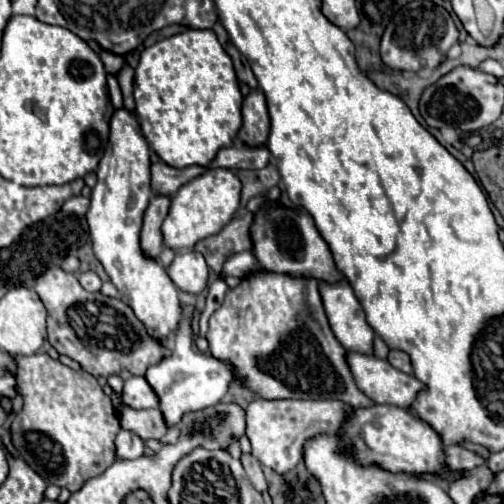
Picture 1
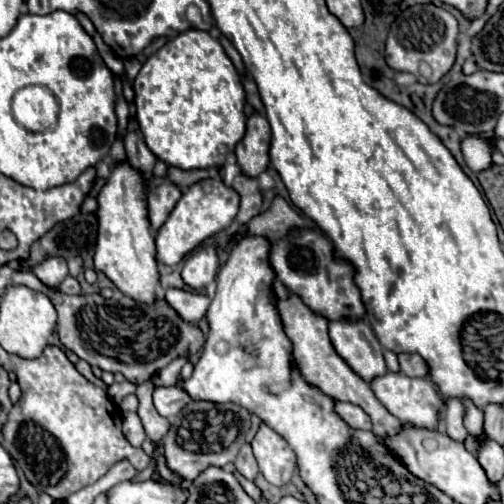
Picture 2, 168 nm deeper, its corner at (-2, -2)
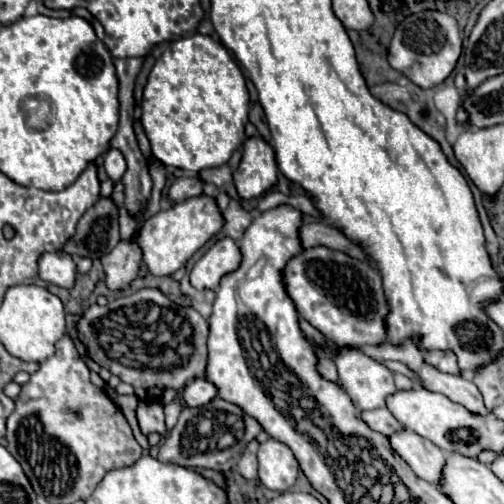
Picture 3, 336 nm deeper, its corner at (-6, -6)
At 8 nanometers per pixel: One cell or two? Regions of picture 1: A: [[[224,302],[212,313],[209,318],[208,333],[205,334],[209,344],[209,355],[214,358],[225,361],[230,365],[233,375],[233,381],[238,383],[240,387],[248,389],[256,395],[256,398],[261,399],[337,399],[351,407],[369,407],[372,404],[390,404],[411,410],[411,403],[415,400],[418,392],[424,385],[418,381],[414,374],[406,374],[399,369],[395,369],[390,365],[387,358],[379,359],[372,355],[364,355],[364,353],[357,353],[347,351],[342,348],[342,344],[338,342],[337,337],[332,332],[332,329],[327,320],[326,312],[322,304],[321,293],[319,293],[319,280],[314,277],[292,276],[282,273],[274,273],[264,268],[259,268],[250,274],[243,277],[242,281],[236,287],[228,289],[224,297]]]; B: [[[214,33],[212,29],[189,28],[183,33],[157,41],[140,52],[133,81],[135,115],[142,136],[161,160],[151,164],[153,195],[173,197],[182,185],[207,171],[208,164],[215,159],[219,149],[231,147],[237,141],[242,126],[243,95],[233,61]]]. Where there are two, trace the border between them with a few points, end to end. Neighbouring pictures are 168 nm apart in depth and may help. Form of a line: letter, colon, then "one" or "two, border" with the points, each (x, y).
A: two, border (347, 351), (345, 353), (345, 362), (353, 382), (373, 403)
B: two, border (161, 162), (163, 161), (179, 168), (192, 164), (199, 164), (206, 168)

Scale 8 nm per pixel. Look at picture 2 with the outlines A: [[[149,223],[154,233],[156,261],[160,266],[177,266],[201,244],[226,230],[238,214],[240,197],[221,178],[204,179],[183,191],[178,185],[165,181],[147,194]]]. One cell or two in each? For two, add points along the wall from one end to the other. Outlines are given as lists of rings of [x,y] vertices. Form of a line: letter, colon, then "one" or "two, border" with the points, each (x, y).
A: two, border (184, 191), (169, 212), (154, 233)

